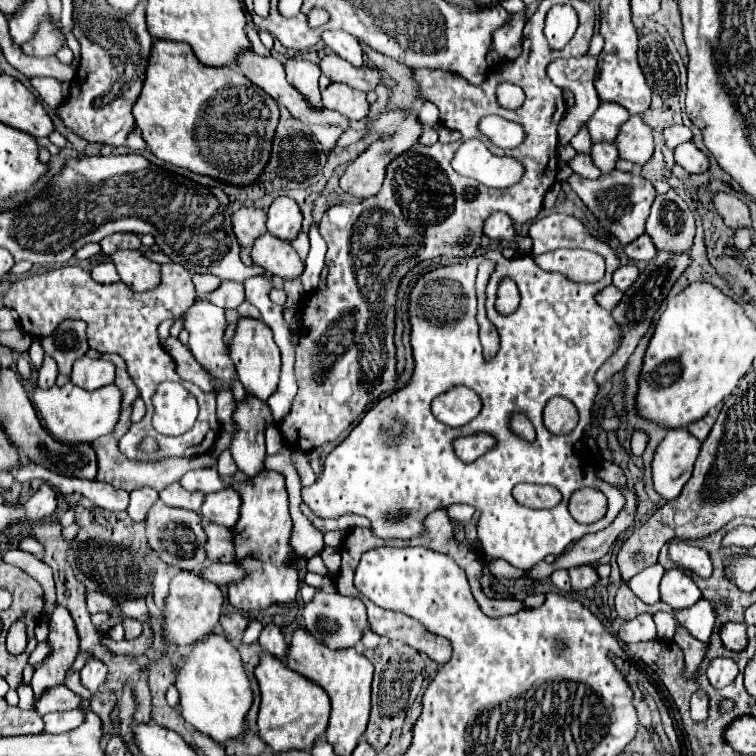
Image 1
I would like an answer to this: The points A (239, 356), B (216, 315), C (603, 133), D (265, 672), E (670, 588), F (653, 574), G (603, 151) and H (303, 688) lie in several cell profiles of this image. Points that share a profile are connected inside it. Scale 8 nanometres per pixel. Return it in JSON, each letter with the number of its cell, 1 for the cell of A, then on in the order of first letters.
{"A":1,"B":2,"C":3,"D":4,"E":5,"F":6,"G":7,"H":4}

